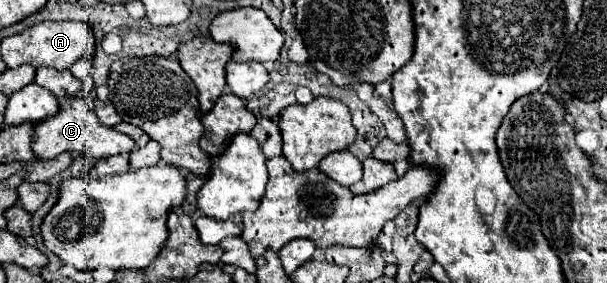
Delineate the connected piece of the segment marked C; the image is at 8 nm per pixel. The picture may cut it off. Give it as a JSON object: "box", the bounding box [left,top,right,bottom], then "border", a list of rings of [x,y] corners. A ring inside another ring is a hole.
{"box":[31,98,137,176],"border":[[[71,98],[69,102],[61,104],[61,112],[45,122],[35,124],[35,132],[33,132],[33,140],[31,140],[31,148],[35,152],[37,158],[41,160],[51,160],[55,156],[59,156],[61,152],[71,152],[71,154],[83,154],[95,160],[101,160],[95,164],[95,174],[97,176],[109,176],[109,174],[125,174],[131,170],[129,166],[129,158],[125,158],[137,144],[117,132],[115,128],[107,128],[99,122],[97,114],[87,106],[87,102],[83,98]],[[115,154],[123,154],[123,156],[115,156]]]}

